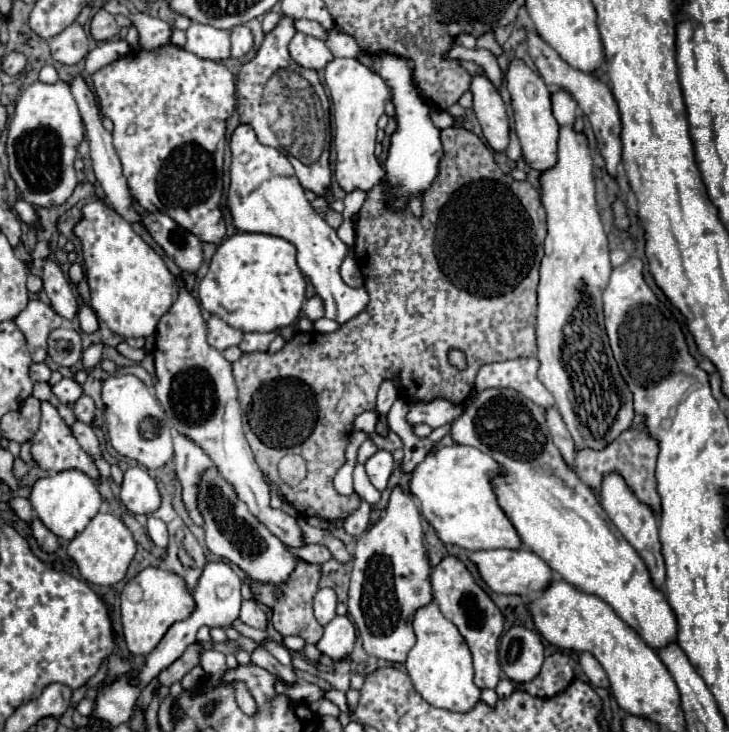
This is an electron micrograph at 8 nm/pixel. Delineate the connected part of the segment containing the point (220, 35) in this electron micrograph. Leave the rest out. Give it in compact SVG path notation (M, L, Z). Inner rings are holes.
M193 23L187 29L187 43L183 49L191 51L199 59L223 61L229 57L229 31Z

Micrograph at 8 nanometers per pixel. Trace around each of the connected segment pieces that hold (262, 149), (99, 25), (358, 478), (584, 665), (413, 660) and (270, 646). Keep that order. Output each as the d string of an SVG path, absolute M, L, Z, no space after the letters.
M239 125L231 137L231 185L227 193L227 207L233 217L233 227L237 231L267 233L287 239L297 249L297 263L301 273L311 281L315 295L325 305L325 317L337 323L347 323L359 315L369 297L365 288L353 288L343 283L339 267L351 249L337 237L335 229L325 223L325 219L311 207L305 191L295 177L295 169L289 159L275 147L261 145L255 131L249 125Z
M99 9L91 19L91 35L95 41L107 41L113 39L119 33L119 27L115 23L115 17L107 13L105 9Z
M357 464L355 466L353 479L355 479L355 493L357 493L359 497L363 497L365 501L369 501L371 505L375 505L375 503L381 499L381 493L371 485L371 481L369 481L369 477L367 477L364 465Z
M583 653L581 659L579 659L579 663L581 663L581 669L583 669L583 673L587 675L587 679L589 679L589 683L591 683L593 687L609 689L609 679L607 679L603 667L599 665L599 661L597 661L593 655Z
M429 603L427 607L417 609L415 613L415 635L417 643L409 651L407 657L407 673L419 691L419 695L433 707L455 711L455 713L467 713L475 703L481 701L481 689L473 683L473 659L471 651L459 633L459 629L443 617L437 603Z
M265 639L261 645L263 645L273 657L277 657L279 663L283 663L283 665L291 665L291 655L289 655L289 651L287 651L283 645L279 645L279 643L273 641L273 639Z

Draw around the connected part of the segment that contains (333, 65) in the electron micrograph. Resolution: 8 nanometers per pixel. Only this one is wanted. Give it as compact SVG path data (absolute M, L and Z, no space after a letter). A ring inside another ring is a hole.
M333 59L325 67L325 83L331 93L335 109L335 181L345 193L371 191L385 175L383 163L375 155L377 143L377 121L385 113L385 99L389 87L385 81L361 65L357 59Z

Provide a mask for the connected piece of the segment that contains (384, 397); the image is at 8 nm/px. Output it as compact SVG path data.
M383 381L381 383L381 389L379 389L379 395L377 395L377 407L375 411L379 415L387 415L387 411L391 409L393 401L399 397L399 387L395 381Z

